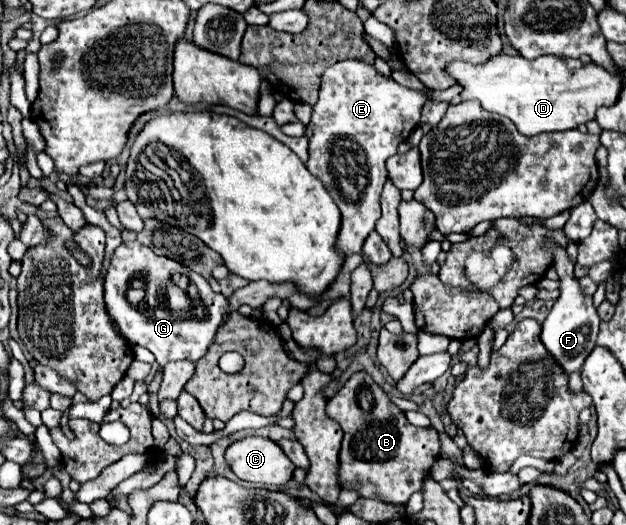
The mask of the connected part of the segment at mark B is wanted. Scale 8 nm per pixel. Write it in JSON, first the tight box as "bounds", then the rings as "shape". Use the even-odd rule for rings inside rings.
{"bounds":[326,370,440,506],"shape":[[[366,370],[354,372],[338,394],[328,400],[326,414],[344,430],[338,462],[338,482],[342,490],[356,490],[360,498],[374,498],[392,506],[402,506],[422,488],[422,478],[430,472],[440,454],[438,432],[432,426],[412,426],[404,412],[390,402],[384,388],[378,386]],[[362,390],[372,392],[374,404],[370,410],[360,408],[358,392]]]}

